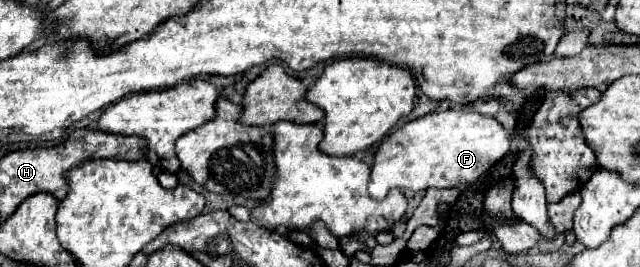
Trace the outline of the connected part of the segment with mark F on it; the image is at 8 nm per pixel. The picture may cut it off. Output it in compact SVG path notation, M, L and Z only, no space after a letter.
M461 108L431 112L397 128L379 144L371 166L369 196L381 200L393 188L421 192L427 188L459 188L475 184L509 152L509 144L507 130L495 118L465 112Z

